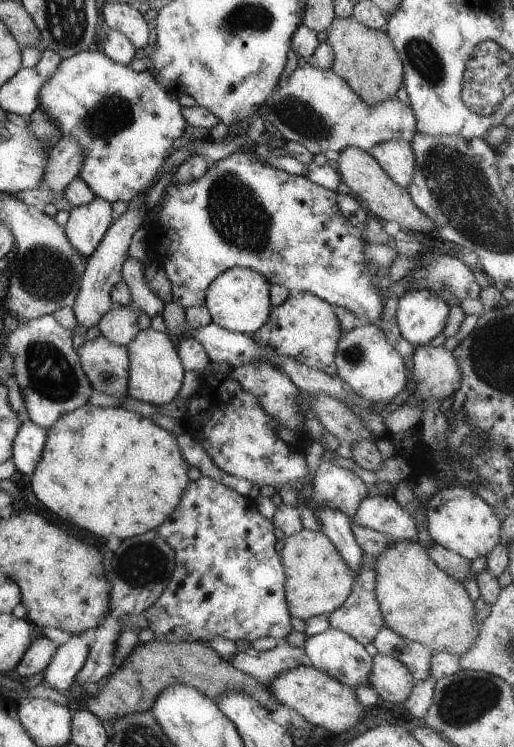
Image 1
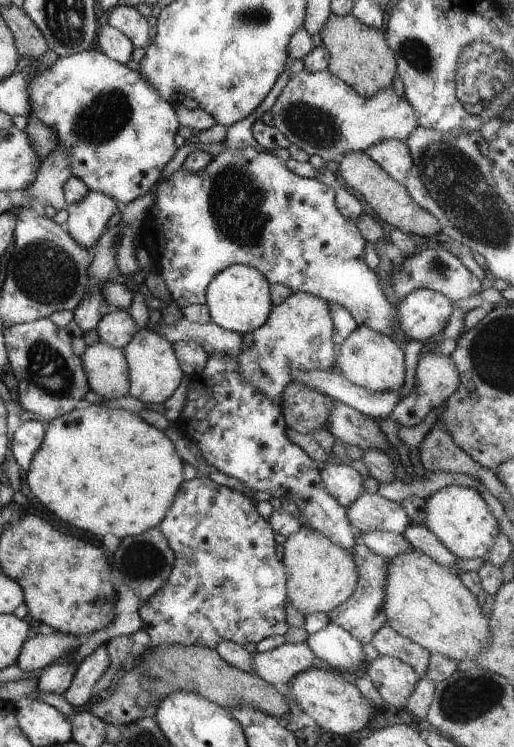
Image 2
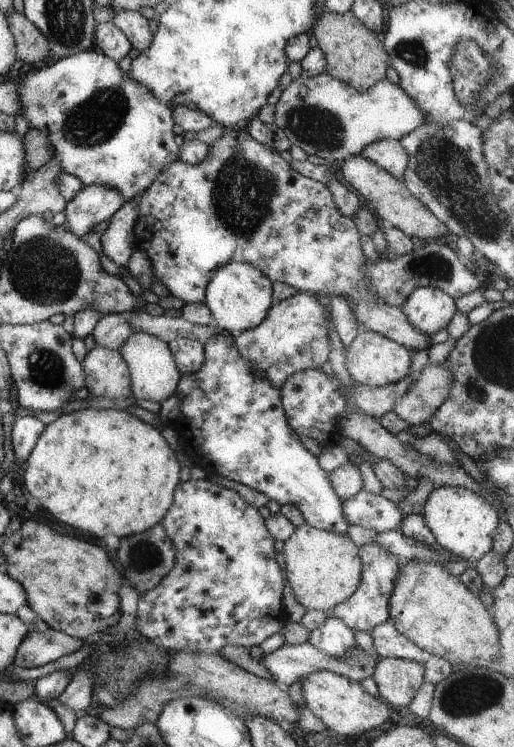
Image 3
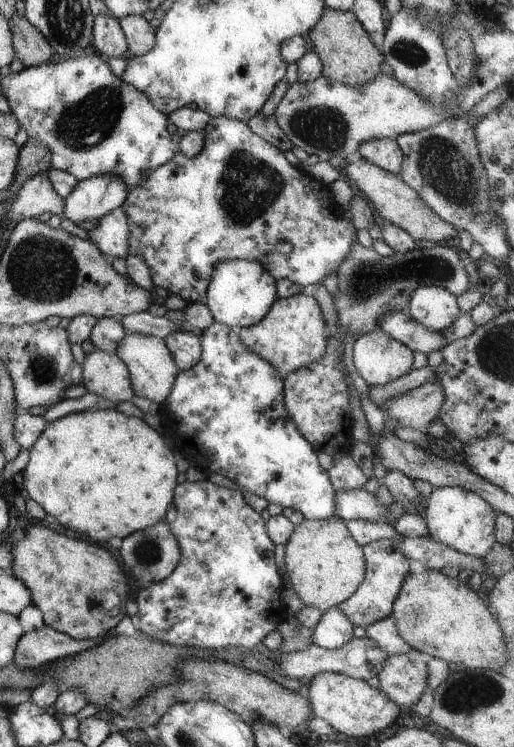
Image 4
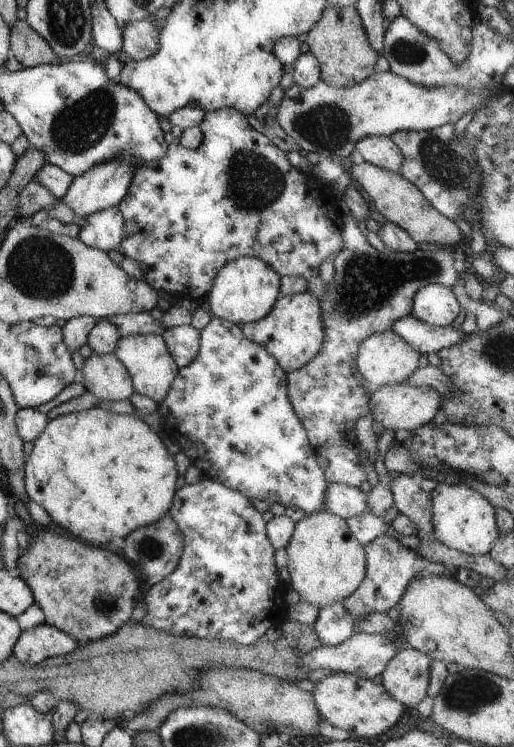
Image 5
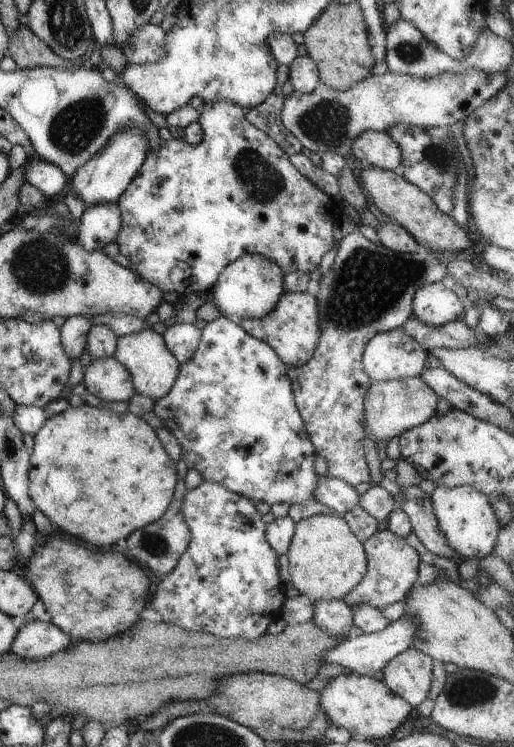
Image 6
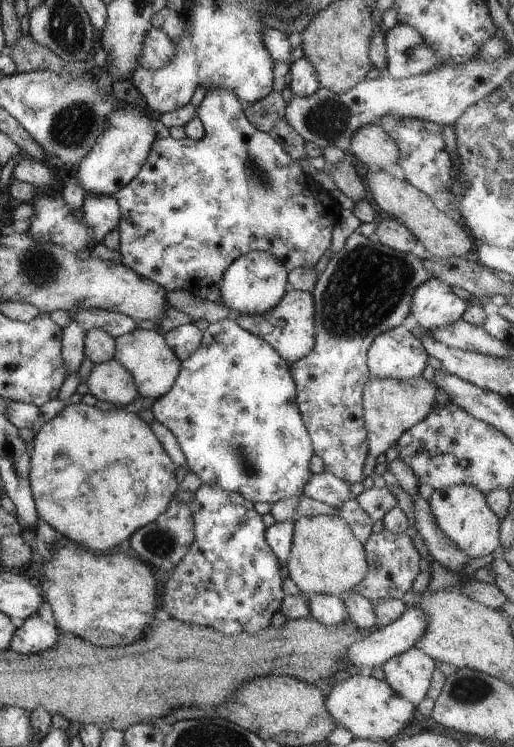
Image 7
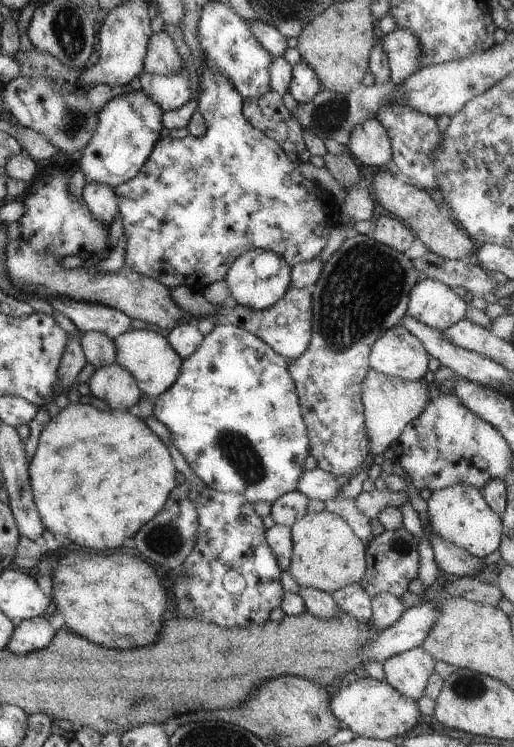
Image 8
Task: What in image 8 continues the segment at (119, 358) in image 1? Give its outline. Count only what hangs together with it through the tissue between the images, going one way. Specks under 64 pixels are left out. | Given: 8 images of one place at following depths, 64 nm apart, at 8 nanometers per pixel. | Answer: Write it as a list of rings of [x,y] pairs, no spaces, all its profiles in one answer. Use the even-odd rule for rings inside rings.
[[[116,363],[97,368],[87,383],[90,395],[108,403],[112,410],[134,411],[144,396],[132,374]]]

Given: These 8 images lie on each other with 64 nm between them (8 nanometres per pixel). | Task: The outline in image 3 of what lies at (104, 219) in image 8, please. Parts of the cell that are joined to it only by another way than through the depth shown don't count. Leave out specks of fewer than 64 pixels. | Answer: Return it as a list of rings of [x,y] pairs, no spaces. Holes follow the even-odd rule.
[[[126,201],[108,221],[108,227],[100,234],[102,251],[118,266],[124,268],[135,251],[134,226],[138,222],[136,204]]]

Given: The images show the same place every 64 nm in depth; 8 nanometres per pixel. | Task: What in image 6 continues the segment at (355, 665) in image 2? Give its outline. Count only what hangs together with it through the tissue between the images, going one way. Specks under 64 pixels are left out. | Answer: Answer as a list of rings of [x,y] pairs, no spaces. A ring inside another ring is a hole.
[[[344,599],[320,600],[314,605],[313,620],[332,638],[346,638],[353,625],[352,609]]]

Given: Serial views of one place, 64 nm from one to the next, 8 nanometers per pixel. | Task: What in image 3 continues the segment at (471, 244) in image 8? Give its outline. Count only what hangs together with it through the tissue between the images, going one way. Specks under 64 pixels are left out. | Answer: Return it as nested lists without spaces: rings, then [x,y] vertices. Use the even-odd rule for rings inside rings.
[[[361,154],[345,160],[341,164],[342,178],[358,192],[362,194],[364,202],[368,204],[385,225],[399,228],[409,237],[414,236],[424,240],[433,240],[452,234],[448,232],[448,226],[444,222],[440,222],[427,206],[424,206],[404,184],[401,179],[388,174],[386,170],[374,164],[371,160],[364,158]]]

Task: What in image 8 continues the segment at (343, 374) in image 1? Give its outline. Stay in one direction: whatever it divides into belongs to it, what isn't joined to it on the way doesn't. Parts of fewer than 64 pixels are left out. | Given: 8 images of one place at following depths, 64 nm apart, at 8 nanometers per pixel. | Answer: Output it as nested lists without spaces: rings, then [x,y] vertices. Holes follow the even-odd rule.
[[[398,323],[372,344],[369,368],[405,381],[422,381],[429,371],[429,360],[424,345]]]

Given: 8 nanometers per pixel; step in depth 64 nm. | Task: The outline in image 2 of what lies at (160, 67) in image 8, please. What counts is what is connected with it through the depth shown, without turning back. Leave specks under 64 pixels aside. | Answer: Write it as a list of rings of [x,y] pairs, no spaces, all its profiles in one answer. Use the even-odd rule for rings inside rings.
[[[125,4],[108,5],[108,25],[117,28],[130,38],[135,48],[147,49],[150,44],[150,26],[145,15],[139,10]]]

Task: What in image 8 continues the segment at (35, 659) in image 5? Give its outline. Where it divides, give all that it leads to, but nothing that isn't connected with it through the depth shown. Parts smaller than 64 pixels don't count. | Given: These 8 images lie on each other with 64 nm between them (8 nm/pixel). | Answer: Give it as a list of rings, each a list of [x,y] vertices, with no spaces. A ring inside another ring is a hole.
[[[44,617],[29,618],[14,628],[6,648],[17,655],[30,654],[46,648],[55,637],[52,624]]]

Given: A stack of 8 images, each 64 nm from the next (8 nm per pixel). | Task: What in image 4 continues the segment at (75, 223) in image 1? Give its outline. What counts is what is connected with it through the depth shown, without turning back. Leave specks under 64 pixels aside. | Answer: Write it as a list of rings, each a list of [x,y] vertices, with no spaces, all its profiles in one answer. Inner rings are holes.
[[[110,172],[80,180],[72,194],[64,198],[63,216],[73,223],[86,220],[96,222],[122,206],[128,191],[126,182],[118,176],[110,176]]]

